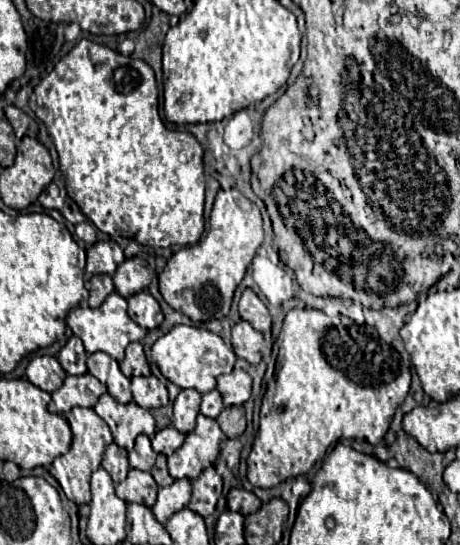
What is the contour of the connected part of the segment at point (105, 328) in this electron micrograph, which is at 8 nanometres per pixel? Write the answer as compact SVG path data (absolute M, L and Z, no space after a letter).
M111 293L101 307L91 309L89 305L81 305L75 307L69 315L67 315L67 325L71 327L71 331L83 341L85 351L87 353L95 353L95 351L103 351L107 355L111 355L115 361L123 361L125 357L125 347L133 341L141 341L147 331L143 327L139 327L135 321L129 319L127 315L127 301L119 295L119 293Z

